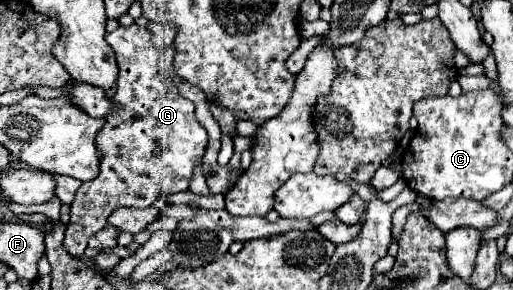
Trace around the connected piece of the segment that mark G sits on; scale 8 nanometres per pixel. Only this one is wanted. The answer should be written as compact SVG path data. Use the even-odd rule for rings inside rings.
M137 24L119 26L105 40L117 56L119 78L113 100L121 108L105 116L107 124L97 134L97 148L101 150L99 176L83 182L71 204L71 222L63 246L73 258L83 256L89 236L107 224L115 208L147 208L163 194L187 190L193 166L207 148L207 132L195 120L193 104L179 94L175 82L157 74L161 50L153 44L151 30Z

